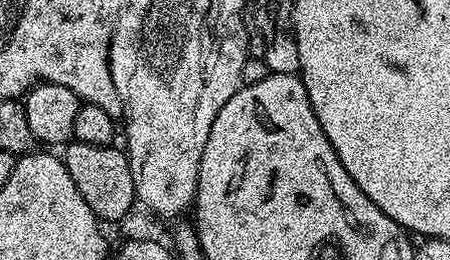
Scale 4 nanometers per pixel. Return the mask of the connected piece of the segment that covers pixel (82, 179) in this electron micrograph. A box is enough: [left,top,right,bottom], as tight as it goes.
[63,140,137,224]

